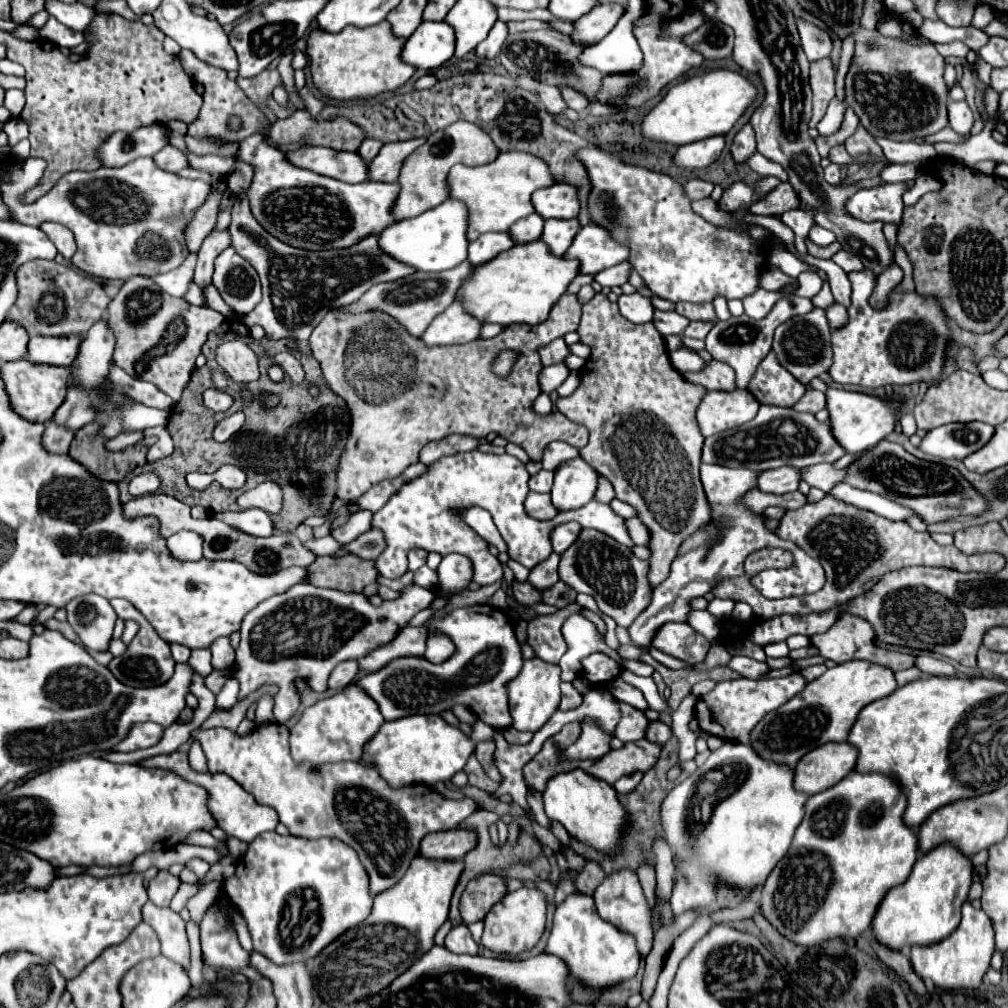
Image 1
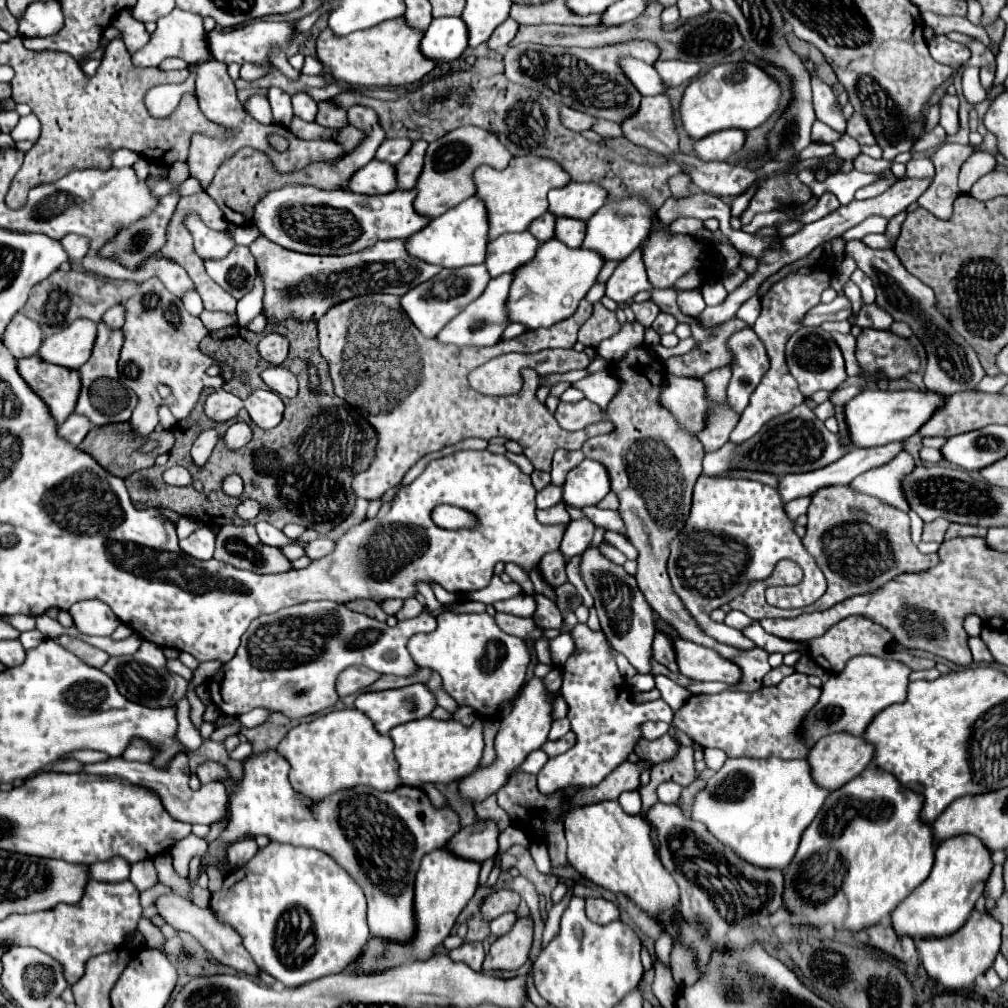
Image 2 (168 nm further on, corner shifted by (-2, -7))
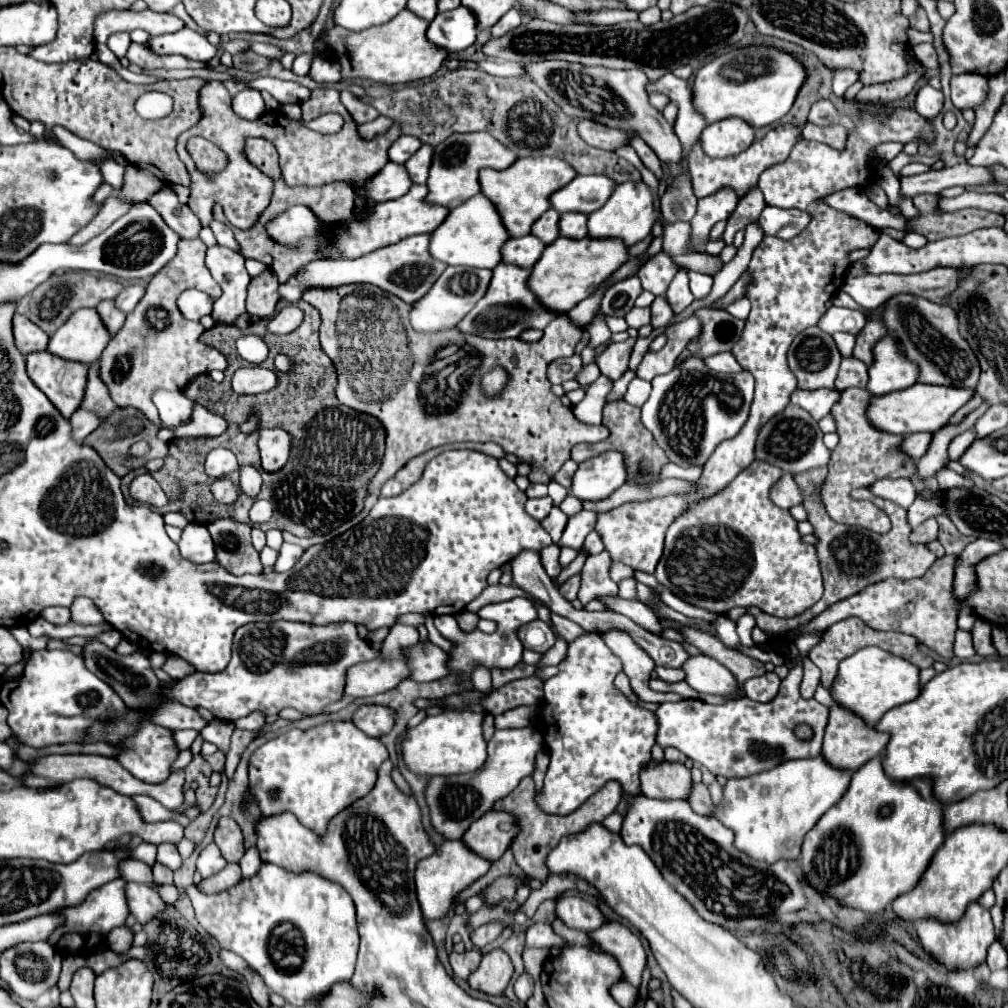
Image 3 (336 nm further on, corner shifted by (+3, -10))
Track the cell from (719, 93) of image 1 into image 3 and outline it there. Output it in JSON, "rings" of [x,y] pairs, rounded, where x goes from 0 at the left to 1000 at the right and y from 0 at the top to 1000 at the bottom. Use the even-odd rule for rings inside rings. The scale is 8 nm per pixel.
{"rings":[[[740,46],[740,48],[732,48],[712,56],[692,69],[687,83],[687,101],[692,113],[700,117],[700,123],[708,123],[718,117],[736,117],[744,125],[756,127],[772,121],[776,115],[782,113],[798,77],[800,77],[798,67],[784,54],[770,48],[760,48],[760,46]]]}

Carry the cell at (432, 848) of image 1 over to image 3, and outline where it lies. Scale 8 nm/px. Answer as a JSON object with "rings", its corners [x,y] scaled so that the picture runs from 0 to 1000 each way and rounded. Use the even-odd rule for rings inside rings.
{"rings":[[[488,804],[486,808],[480,808],[466,817],[462,827],[458,829],[458,835],[484,855],[492,855],[504,843],[512,825],[514,821],[506,808]]]}

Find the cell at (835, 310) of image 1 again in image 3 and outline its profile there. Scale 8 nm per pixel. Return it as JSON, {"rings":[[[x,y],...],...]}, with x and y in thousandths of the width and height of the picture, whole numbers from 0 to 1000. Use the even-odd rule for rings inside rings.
{"rings":[[[847,353],[835,355],[833,369],[829,375],[829,387],[839,387],[843,383],[857,385],[859,379],[861,379],[861,363]]]}

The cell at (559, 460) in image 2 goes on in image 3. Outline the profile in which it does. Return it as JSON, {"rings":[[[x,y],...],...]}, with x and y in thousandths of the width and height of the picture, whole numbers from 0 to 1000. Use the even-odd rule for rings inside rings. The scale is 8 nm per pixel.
{"rings":[[[569,456],[560,458],[560,460],[558,460],[558,464],[550,470],[550,476],[552,476],[554,480],[558,480],[560,484],[565,484],[565,480],[567,480],[567,472],[569,472],[571,464],[573,464],[573,460],[571,460]]]}

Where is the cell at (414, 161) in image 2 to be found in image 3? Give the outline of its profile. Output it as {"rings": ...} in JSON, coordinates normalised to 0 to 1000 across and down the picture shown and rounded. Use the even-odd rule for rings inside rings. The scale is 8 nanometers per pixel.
{"rings":[[[419,143],[419,149],[415,149],[415,153],[411,153],[411,157],[407,157],[407,161],[401,163],[411,183],[421,183],[423,181],[425,167],[427,167],[427,161],[429,161],[429,151],[431,151],[429,145]]]}

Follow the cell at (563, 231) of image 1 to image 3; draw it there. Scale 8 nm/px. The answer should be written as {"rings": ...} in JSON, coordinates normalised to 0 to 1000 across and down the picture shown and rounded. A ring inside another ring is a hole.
{"rings":[[[558,212],[556,216],[556,234],[575,238],[581,234],[581,214],[579,212]]]}

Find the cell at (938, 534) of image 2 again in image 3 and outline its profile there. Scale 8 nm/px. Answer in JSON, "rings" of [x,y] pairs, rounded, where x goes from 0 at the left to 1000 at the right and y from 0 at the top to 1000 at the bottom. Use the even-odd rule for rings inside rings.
{"rings":[[[921,514],[915,522],[911,522],[905,528],[903,538],[905,540],[919,540],[923,536],[929,536],[929,532],[931,532],[931,518],[929,518],[929,514]]]}

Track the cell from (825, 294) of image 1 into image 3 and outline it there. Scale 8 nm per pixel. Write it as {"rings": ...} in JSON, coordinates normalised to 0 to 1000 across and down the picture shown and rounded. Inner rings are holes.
{"rings":[[[831,329],[825,335],[827,335],[827,339],[829,339],[829,343],[831,343],[831,347],[833,347],[835,353],[843,353],[845,351],[845,345],[847,345],[847,339],[849,339],[849,335],[845,331]]]}

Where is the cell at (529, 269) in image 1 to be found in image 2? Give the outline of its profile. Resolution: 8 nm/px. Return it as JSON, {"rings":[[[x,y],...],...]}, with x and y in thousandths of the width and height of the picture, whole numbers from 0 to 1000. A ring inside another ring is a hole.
{"rings":[[[553,237],[537,241],[531,257],[509,271],[511,277],[507,281],[507,293],[503,299],[503,305],[507,307],[507,318],[519,320],[523,326],[535,326],[547,324],[549,320],[566,314],[574,299],[590,283],[598,261],[600,259],[596,253],[590,253],[590,249],[578,245],[566,247]]]}

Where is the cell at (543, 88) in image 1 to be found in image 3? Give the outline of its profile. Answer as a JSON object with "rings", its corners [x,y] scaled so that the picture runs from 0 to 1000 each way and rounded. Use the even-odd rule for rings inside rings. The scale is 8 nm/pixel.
{"rings":[[[575,119],[573,121],[573,133],[581,143],[597,147],[597,149],[609,149],[617,143],[623,143],[623,137],[625,137],[617,129],[603,127],[599,123],[589,121],[589,119]]]}

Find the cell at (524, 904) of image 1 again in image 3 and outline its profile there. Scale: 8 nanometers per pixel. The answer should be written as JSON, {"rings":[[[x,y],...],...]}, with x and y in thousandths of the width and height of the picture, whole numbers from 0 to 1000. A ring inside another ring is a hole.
{"rings":[[[492,940],[478,948],[478,954],[472,964],[466,966],[464,976],[482,986],[498,986],[510,966],[510,958],[506,948]]]}

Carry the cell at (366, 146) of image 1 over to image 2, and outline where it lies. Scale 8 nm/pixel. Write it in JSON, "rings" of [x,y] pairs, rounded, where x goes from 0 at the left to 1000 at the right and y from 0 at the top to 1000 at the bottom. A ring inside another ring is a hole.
{"rings":[[[382,138],[378,142],[378,146],[374,148],[372,156],[374,158],[384,158],[388,164],[392,164],[392,162],[396,162],[404,154],[408,144],[410,144],[408,138]]]}

